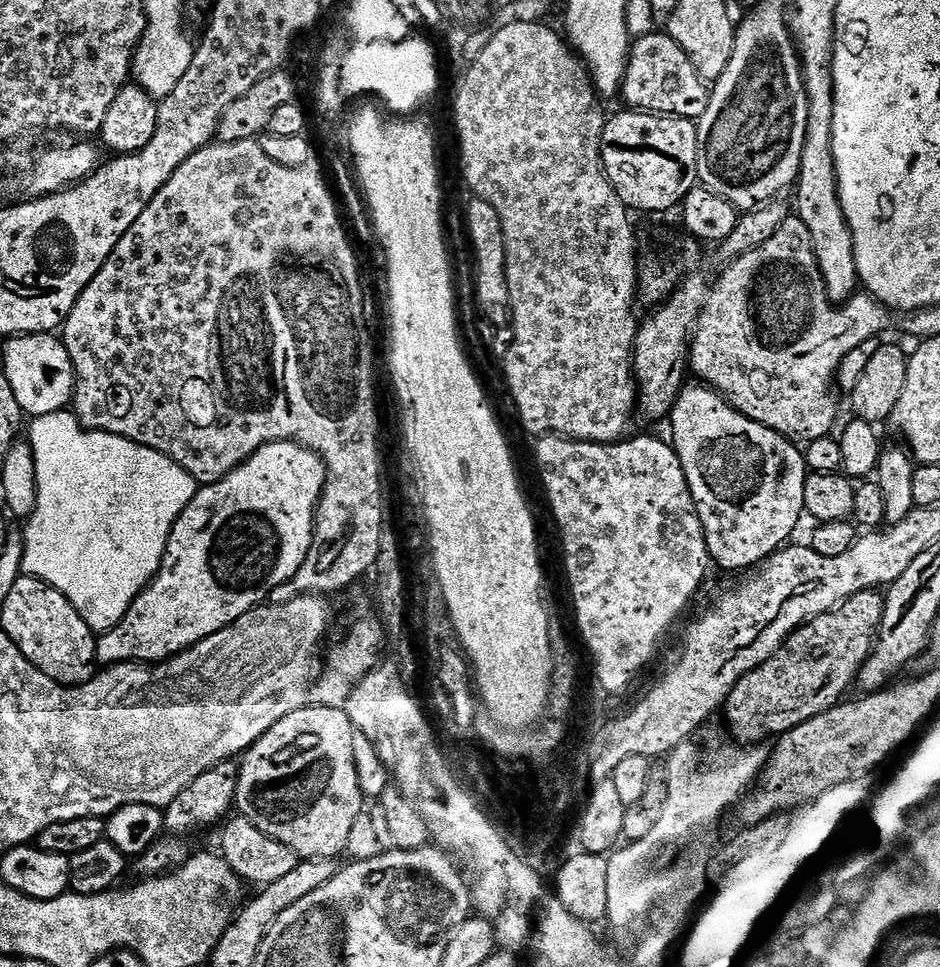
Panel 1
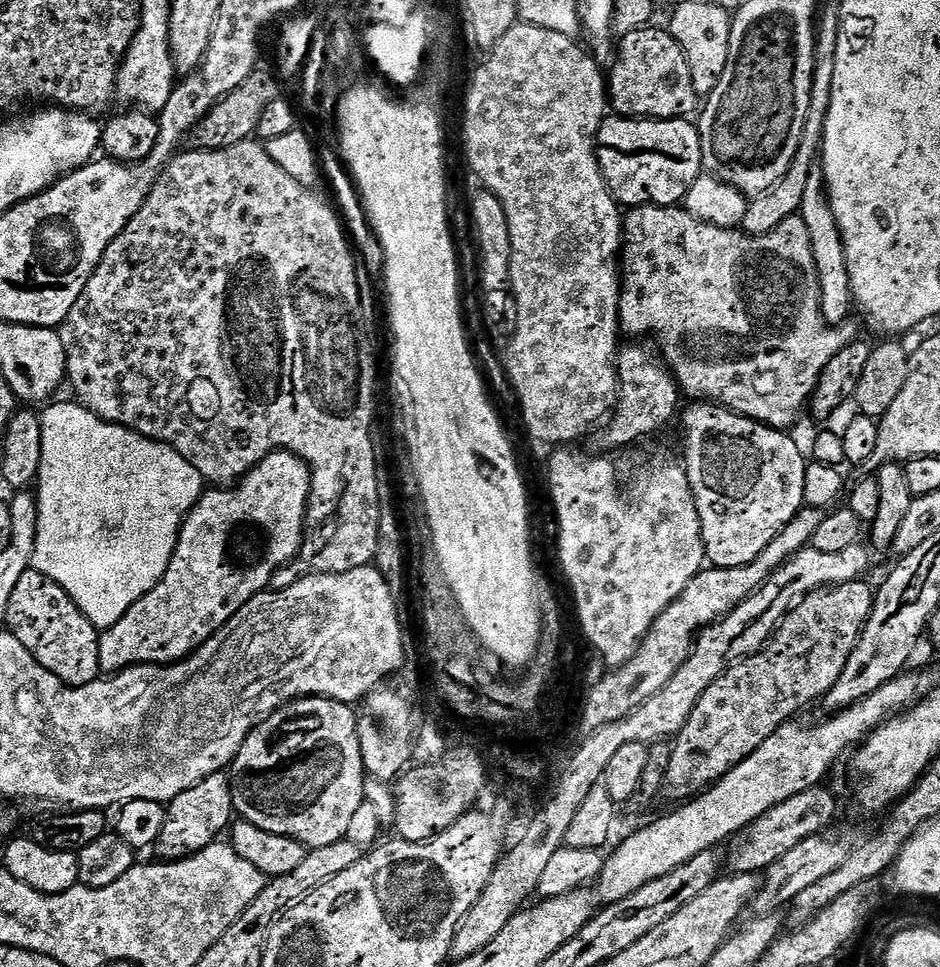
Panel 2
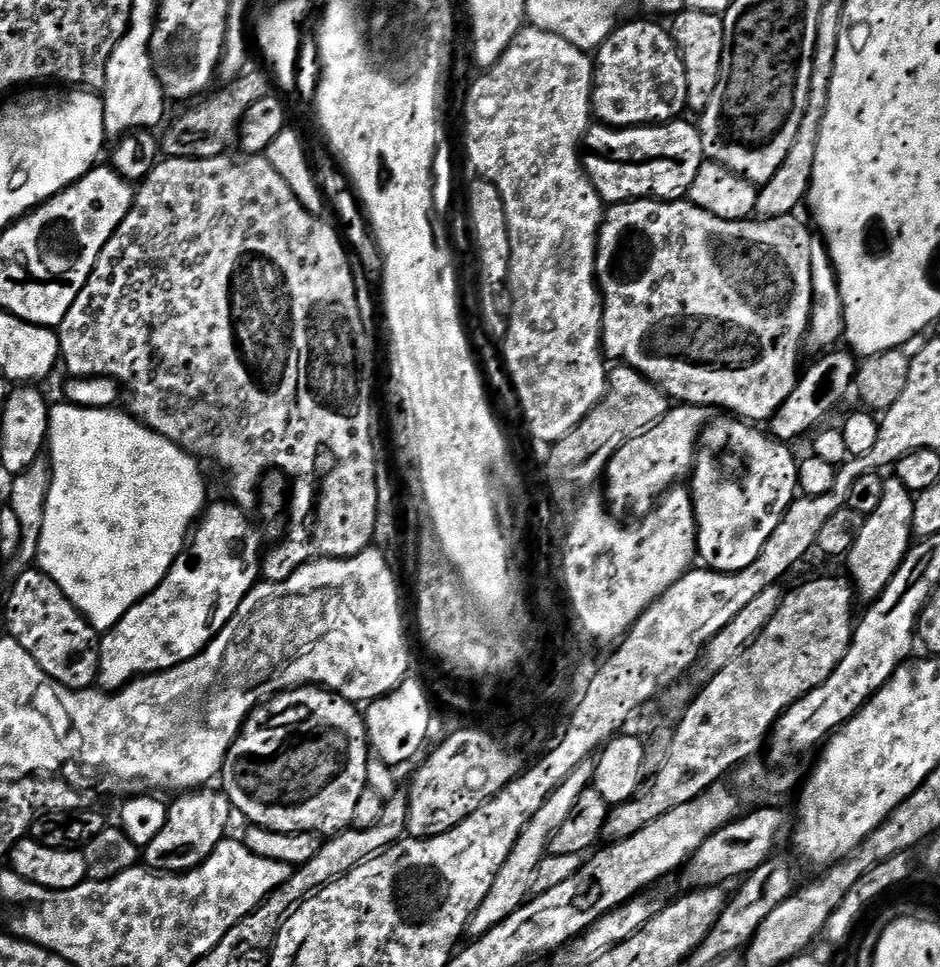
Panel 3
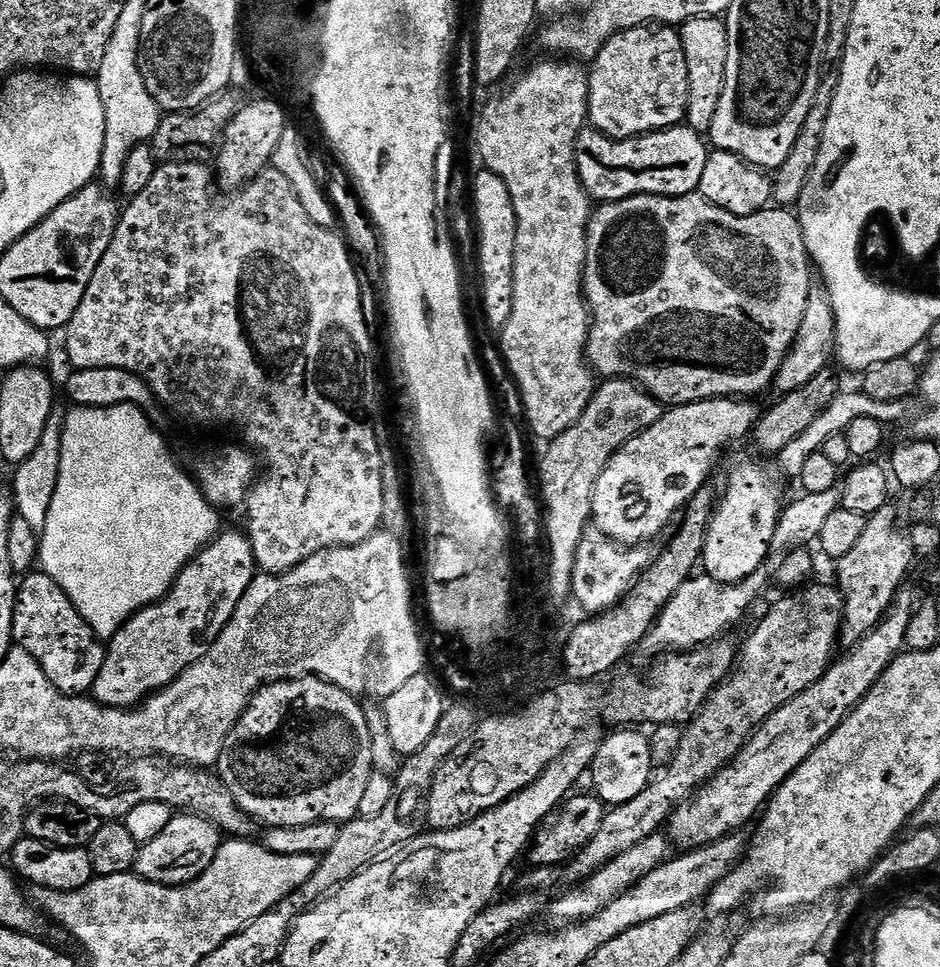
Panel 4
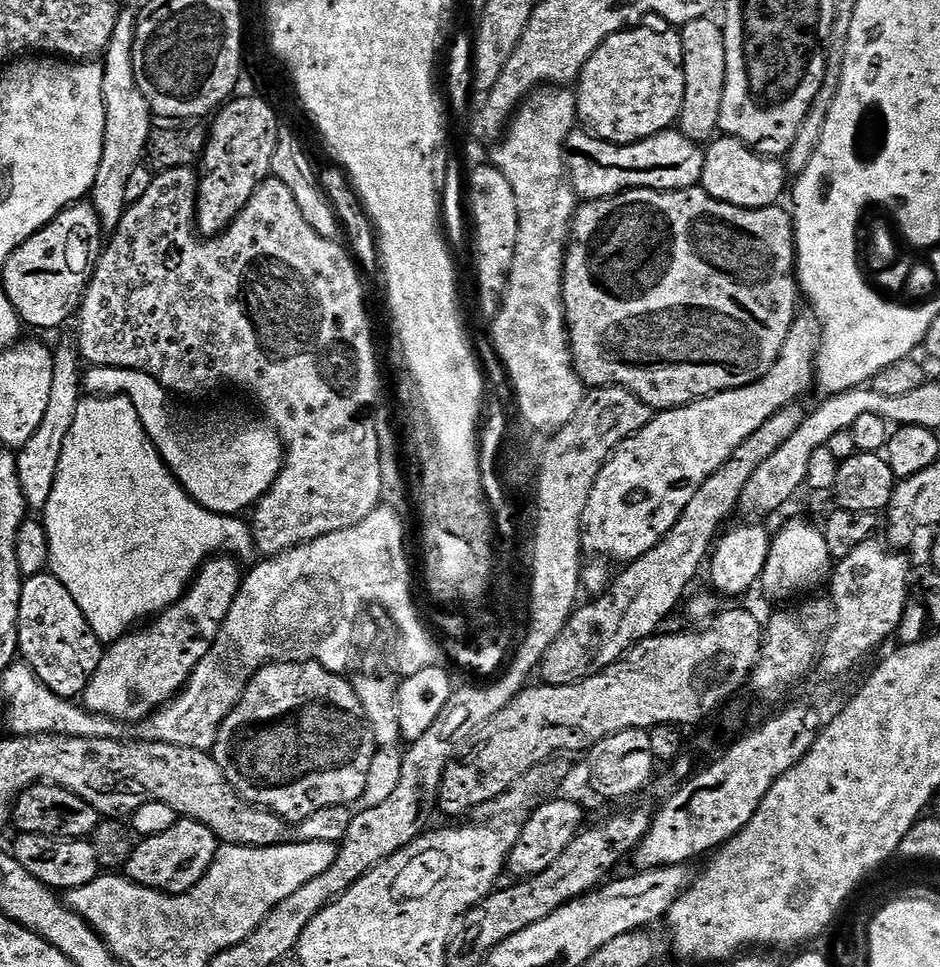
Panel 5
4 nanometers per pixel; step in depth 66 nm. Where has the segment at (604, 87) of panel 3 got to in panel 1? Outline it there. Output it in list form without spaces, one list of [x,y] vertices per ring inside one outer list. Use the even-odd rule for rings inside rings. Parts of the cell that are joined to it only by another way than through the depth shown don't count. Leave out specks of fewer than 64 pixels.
[[[655,30],[631,43],[620,91],[629,109],[698,120],[709,106],[710,93],[687,52],[667,32]]]

